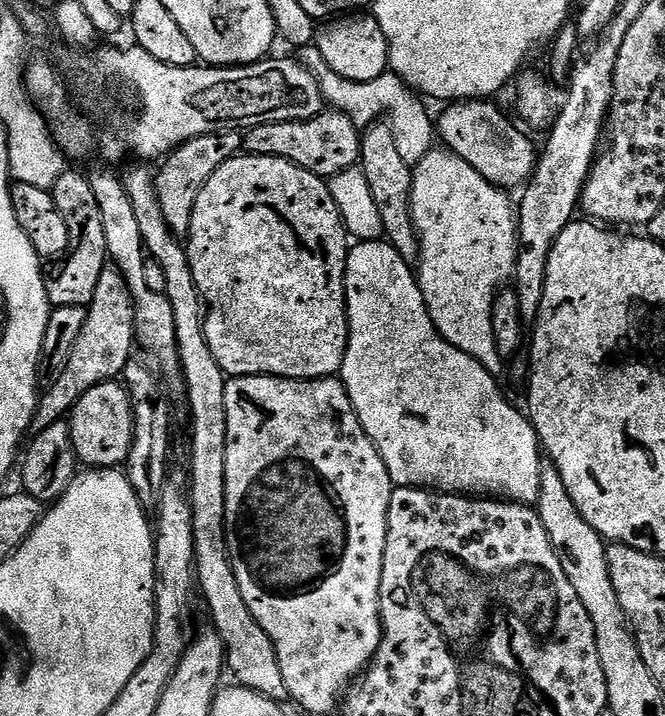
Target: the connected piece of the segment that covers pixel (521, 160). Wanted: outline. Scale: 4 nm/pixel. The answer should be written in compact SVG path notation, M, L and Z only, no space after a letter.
M488 100L452 102L445 108L448 109L441 114L440 120L438 116L438 136L444 139L443 147L447 151L462 158L462 162L470 162L470 166L496 188L513 190L527 185L536 169L538 148L532 145L527 131L516 129L517 121L512 116L513 121Z

